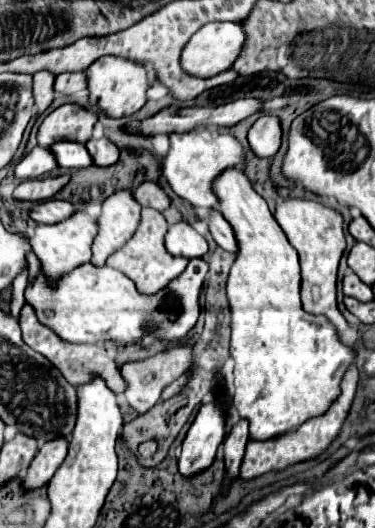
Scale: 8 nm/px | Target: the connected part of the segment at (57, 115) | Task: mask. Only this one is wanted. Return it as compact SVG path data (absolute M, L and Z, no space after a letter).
M63 104L55 108L39 126L39 146L49 148L57 140L71 140L85 144L97 122L97 114L77 104Z

